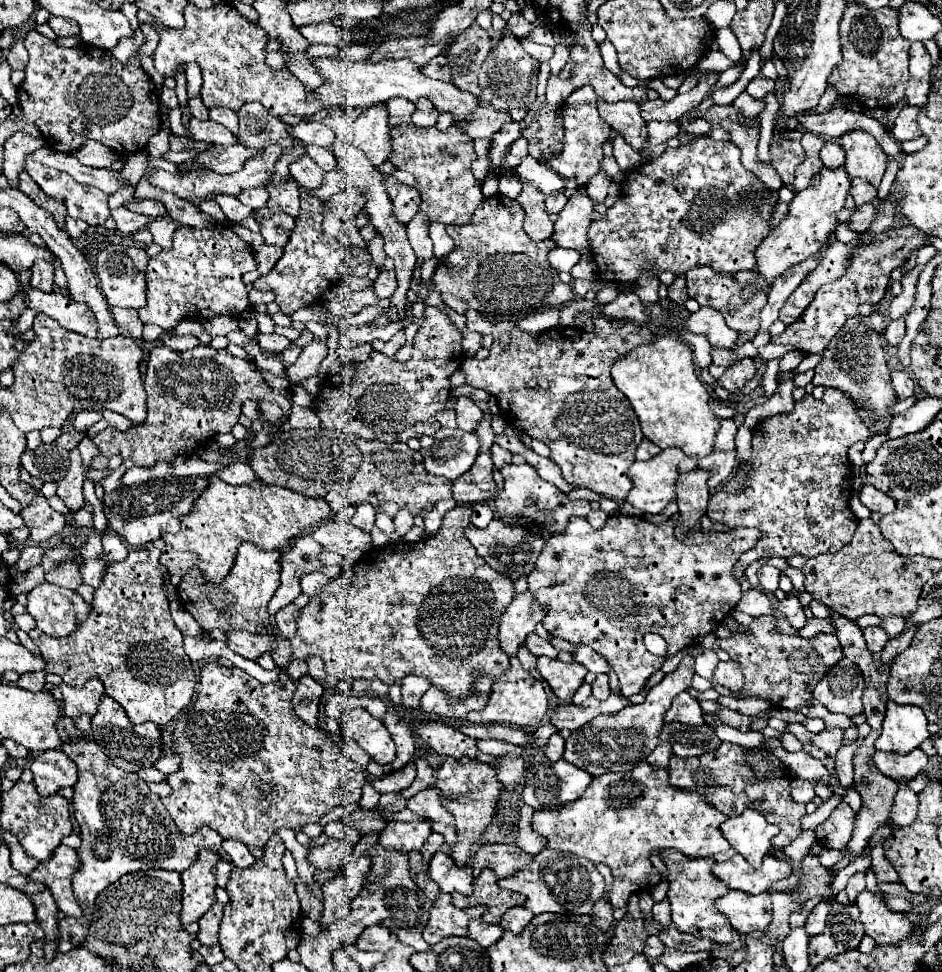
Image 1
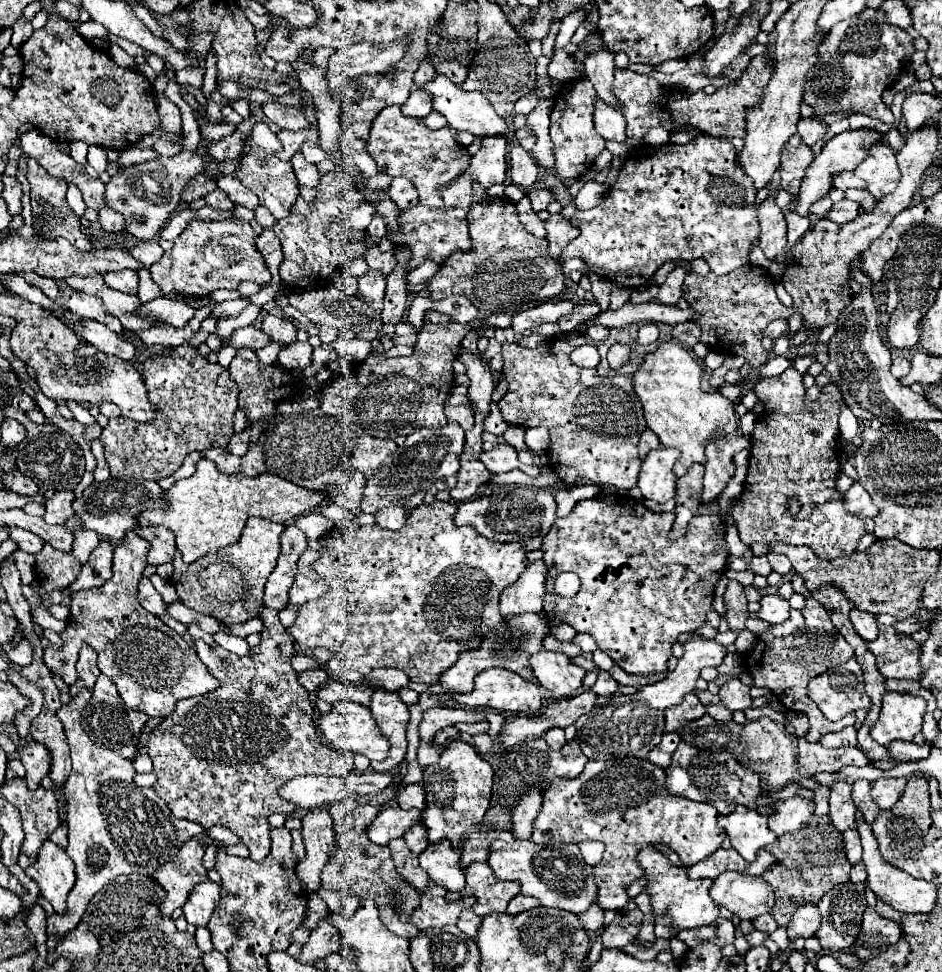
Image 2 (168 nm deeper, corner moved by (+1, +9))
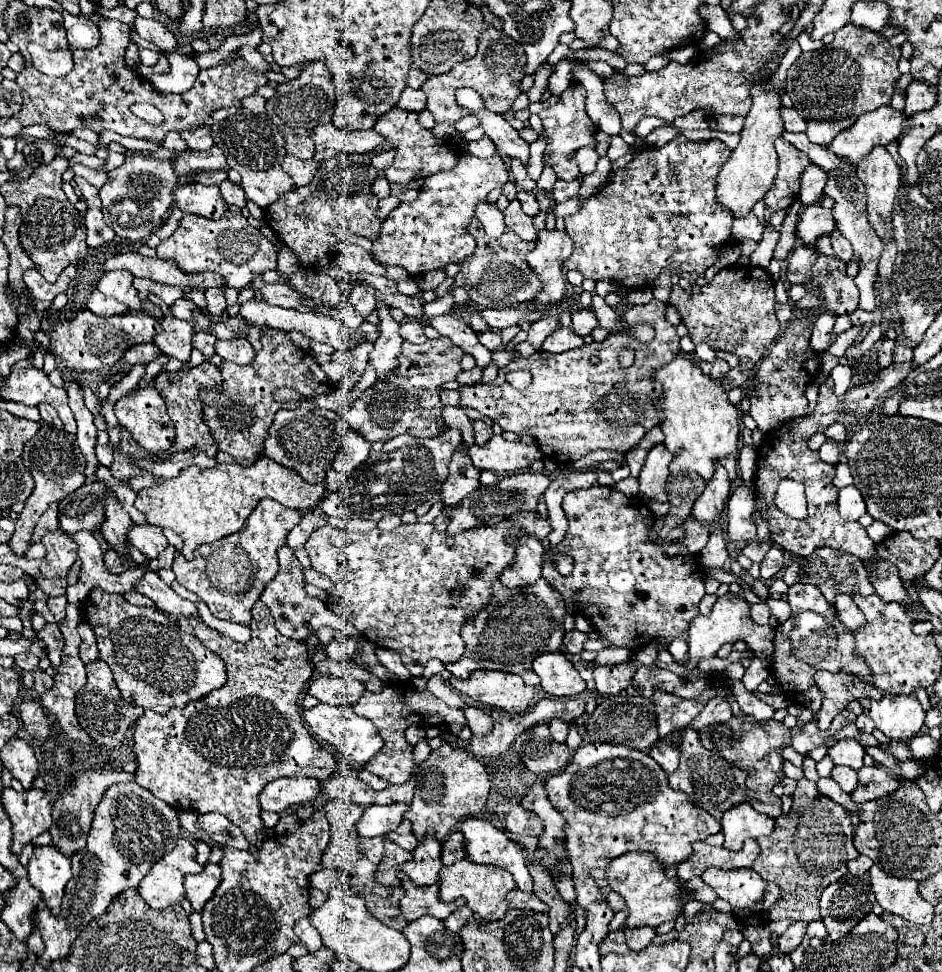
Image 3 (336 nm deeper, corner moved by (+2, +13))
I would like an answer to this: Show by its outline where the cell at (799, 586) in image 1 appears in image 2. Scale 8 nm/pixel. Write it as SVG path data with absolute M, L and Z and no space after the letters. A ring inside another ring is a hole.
M767 554L767 558L769 558L771 568L777 574L789 574L791 572L791 562L785 556L781 556L781 554Z

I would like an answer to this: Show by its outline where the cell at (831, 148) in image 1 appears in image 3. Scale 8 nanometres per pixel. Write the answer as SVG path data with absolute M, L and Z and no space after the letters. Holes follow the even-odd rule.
M780 108L780 114L782 114L782 122L784 122L784 128L788 132L806 132L806 122L804 118L800 118L798 110L796 108Z

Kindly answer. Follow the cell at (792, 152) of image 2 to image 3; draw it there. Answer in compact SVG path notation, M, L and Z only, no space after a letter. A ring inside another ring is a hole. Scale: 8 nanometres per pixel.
M778 138L774 146L778 152L778 176L772 188L766 192L764 200L766 206L776 212L798 200L800 178L806 166L810 166L810 158L784 138Z

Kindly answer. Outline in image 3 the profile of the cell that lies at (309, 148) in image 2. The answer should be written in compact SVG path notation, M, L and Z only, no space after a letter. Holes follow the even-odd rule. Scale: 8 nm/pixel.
M286 136L286 150L288 154L296 154L298 158L312 158L314 142L308 136Z

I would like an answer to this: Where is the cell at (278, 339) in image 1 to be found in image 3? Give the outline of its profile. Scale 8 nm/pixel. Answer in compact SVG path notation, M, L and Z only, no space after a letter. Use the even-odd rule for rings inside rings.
M232 338L232 340L218 340L216 354L224 360L234 364L250 364L254 360L254 348L246 338Z

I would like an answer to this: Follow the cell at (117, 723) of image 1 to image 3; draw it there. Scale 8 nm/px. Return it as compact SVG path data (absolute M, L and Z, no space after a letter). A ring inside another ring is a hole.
M94 660L92 664L86 666L86 674L88 674L88 682L76 697L78 721L82 728L86 728L86 732L94 738L94 742L98 742L100 746L120 748L124 742L124 734L144 714L144 710L140 706L132 706L120 698L120 692L112 678L112 670L108 668L106 662Z

